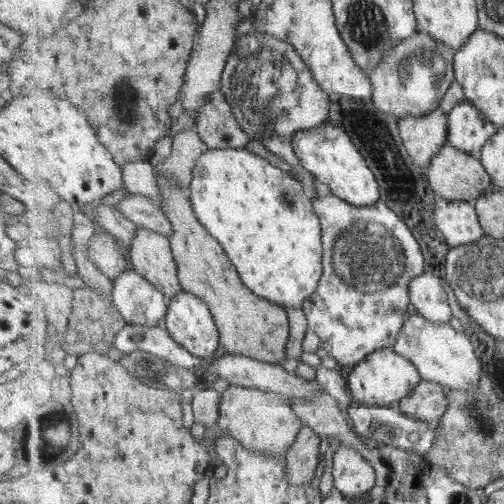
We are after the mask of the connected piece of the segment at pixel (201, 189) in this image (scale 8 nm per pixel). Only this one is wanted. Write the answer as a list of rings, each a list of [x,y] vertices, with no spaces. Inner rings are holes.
[[[245,147],[209,149],[197,159],[193,174],[189,194],[193,210],[221,240],[245,285],[287,310],[302,308],[324,271],[322,224],[303,183]]]

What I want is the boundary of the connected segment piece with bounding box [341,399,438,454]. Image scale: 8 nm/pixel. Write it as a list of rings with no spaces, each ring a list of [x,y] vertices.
[[[352,400],[347,407],[341,405],[344,415],[353,423],[355,430],[363,438],[373,438],[385,445],[392,445],[400,450],[415,450],[421,454],[429,453],[437,442],[437,423],[407,415],[398,406],[367,407],[360,401]]]

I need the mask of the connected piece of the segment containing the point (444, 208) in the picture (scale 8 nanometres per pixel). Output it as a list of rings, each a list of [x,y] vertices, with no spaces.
[[[442,196],[436,198],[434,222],[451,248],[481,240],[485,229],[480,223],[474,204],[467,201],[450,201]]]

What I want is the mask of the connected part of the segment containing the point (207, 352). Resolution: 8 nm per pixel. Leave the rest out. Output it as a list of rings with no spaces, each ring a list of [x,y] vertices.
[[[181,290],[173,299],[169,299],[168,315],[165,317],[164,326],[180,346],[198,358],[213,360],[222,353],[220,333],[212,310],[201,297],[191,292]]]

